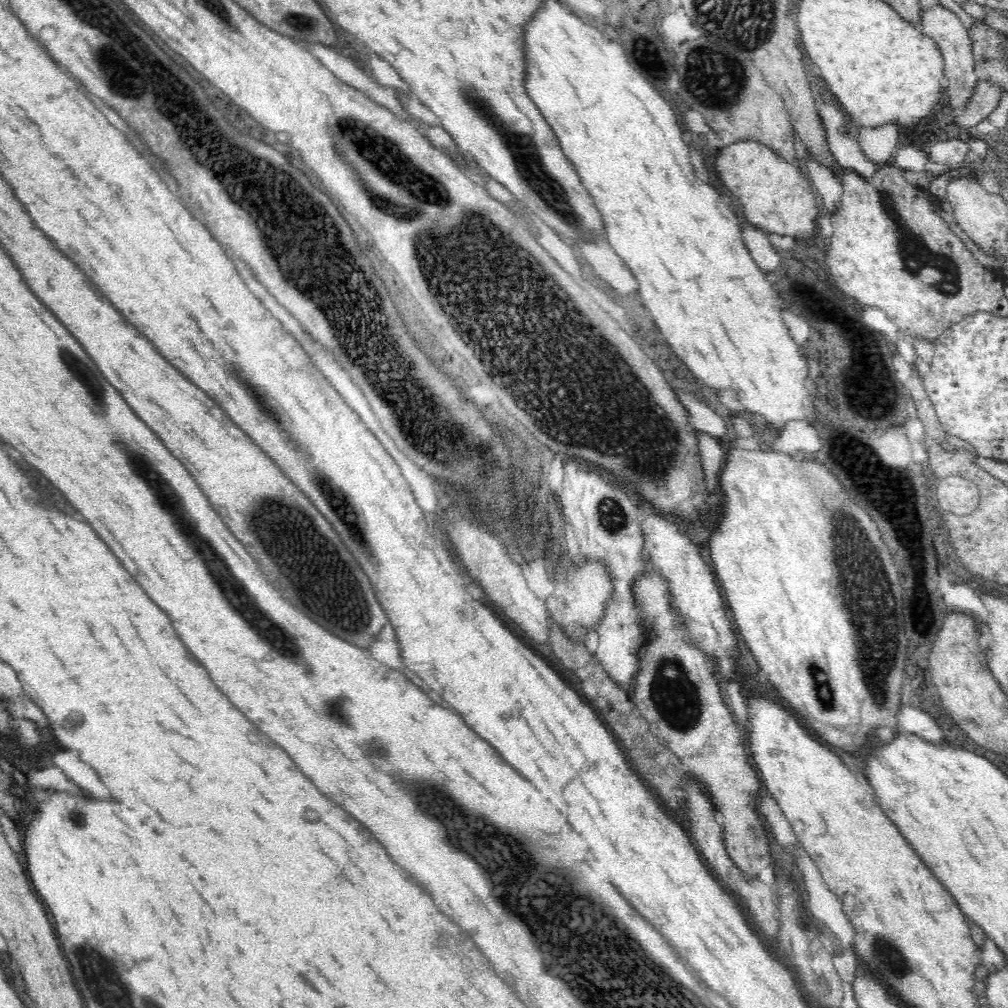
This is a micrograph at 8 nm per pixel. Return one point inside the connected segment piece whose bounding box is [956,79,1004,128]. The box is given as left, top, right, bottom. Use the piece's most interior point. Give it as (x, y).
(987, 95)

